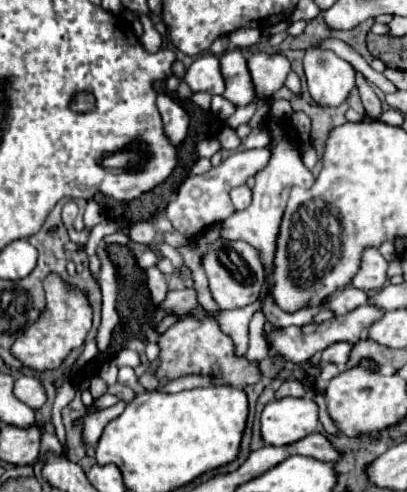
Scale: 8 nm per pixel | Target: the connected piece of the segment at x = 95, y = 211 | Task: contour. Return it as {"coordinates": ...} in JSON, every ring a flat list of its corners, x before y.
{"coordinates":[[88,202,86,212,84,212,84,228,92,230,102,220,104,220,104,216,102,216,102,208,98,206,98,202]]}

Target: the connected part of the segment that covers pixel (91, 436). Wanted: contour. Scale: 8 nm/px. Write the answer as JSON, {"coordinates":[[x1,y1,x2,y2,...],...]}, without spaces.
{"coordinates":[[120,400,118,404,110,406,110,408,104,408,104,410,98,410,98,412,94,412,94,414,90,414,90,416,86,418,86,428,84,428,84,440,86,440,86,444,92,444,92,446,94,446,94,444,98,442,102,430,106,428,106,424,108,424,110,420,118,418,118,416,122,414,124,406,126,406,126,402]]}

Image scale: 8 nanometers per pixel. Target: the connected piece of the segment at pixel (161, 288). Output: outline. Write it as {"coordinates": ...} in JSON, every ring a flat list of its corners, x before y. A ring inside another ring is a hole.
{"coordinates":[[156,266,148,268,146,276,148,276,148,290,150,290,150,296,152,296,152,302,162,304,164,298,166,298,166,292,168,292,166,276]]}

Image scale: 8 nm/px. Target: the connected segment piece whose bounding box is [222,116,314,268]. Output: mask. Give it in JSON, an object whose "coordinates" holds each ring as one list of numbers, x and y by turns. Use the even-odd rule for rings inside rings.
{"coordinates":[[268,116,266,130,270,134,270,144,266,146,272,152,270,162,266,164,266,168,262,168,256,174,256,186,252,190,252,204,242,212,234,212,228,220,222,222,222,238,248,242,250,246,254,246,260,252,262,264,268,264,272,268,272,248,276,248,276,232,280,228,288,192,292,186,312,186,314,176,302,162,300,142,296,140,296,132,288,120],[250,228,256,228,256,230,250,232]]}

